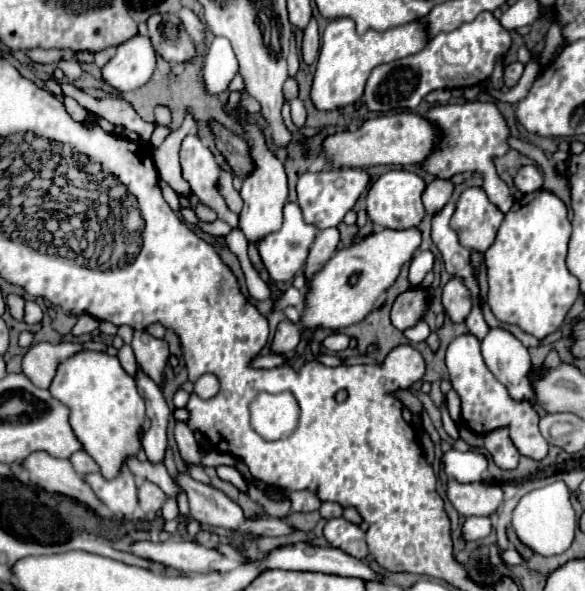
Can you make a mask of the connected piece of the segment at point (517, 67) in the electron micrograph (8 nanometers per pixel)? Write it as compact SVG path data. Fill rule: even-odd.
M512 63L504 69L504 85L506 87L514 87L518 83L518 79L522 77L522 71L524 71L524 65L522 63Z

